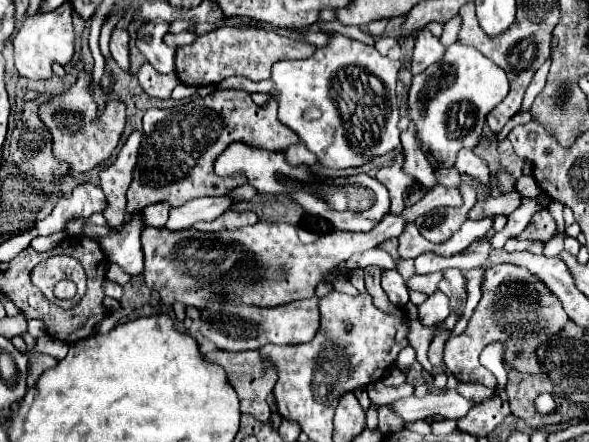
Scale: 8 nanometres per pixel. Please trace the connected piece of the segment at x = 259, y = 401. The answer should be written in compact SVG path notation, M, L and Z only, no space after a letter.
M211 351L211 353L207 353L207 359L221 365L227 371L227 375L229 375L229 379L239 395L239 403L241 403L243 411L257 417L259 421L267 421L271 415L269 405L267 405L267 395L271 395L273 385L277 383L275 367L267 359L263 359L259 351L239 351L239 353Z

